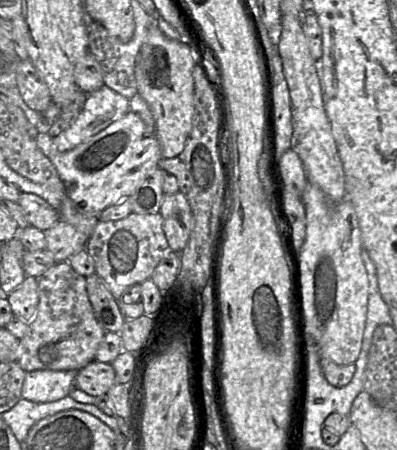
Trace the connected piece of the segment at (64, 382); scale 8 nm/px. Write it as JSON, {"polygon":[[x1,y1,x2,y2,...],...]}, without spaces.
{"polygon":[[34,370,26,372,21,396,36,403,54,402,71,397,83,404,96,404,96,397,74,388,74,379,79,370]]}

